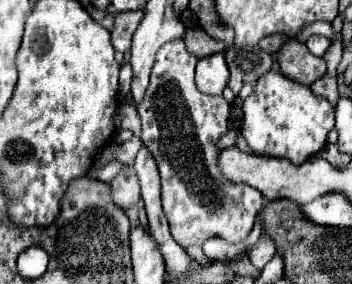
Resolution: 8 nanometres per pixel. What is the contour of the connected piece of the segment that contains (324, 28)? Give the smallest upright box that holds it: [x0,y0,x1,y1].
[296,23,336,41]

